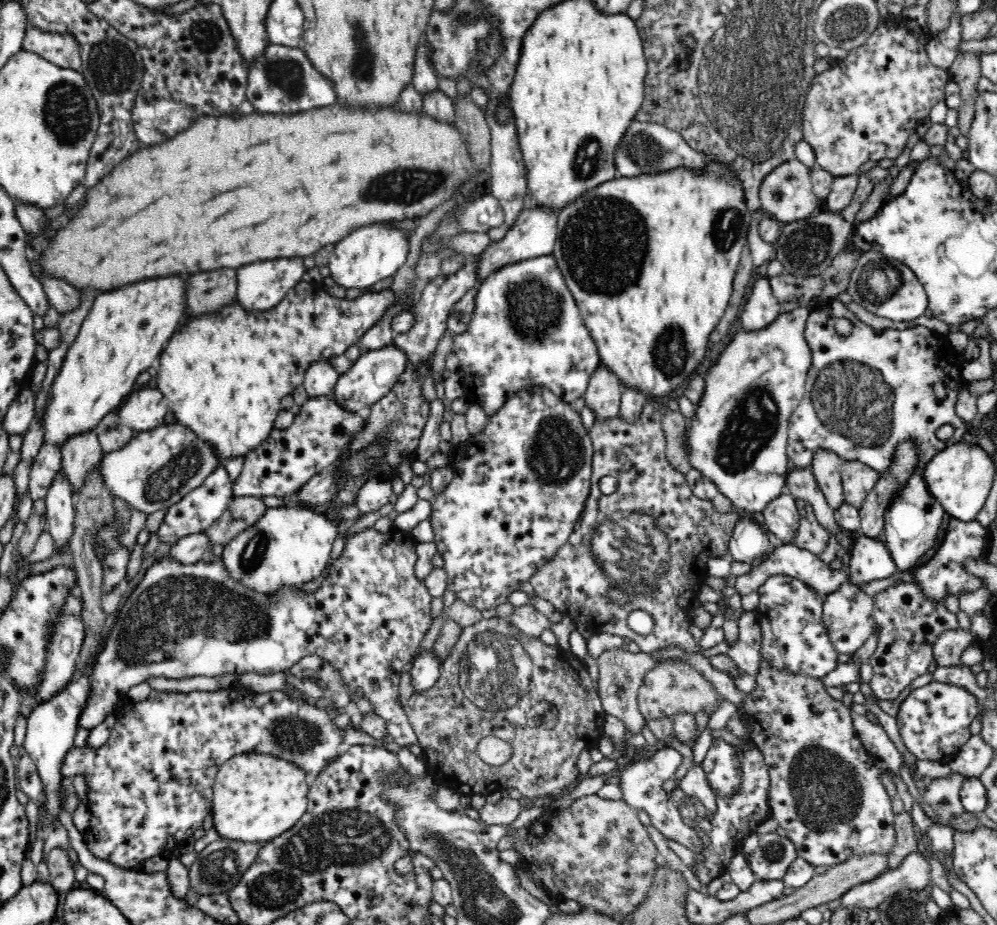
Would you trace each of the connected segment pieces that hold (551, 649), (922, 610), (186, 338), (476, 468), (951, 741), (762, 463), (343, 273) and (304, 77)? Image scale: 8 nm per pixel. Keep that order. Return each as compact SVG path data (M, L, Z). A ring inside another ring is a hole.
M491 617L491 618L483 618L480 621L477 621L475 624L464 627L462 632L460 633L459 639L454 644L454 648L450 651L450 654L445 658L443 662L443 668L441 669L440 676L438 680L434 683L434 686L427 688L423 691L414 691L406 704L403 704L403 709L409 718L409 723L413 726L414 734L416 735L415 742L418 743L418 746L422 748L424 754L424 763L425 769L428 775L430 775L437 786L444 786L450 789L450 792L456 792L459 794L460 798L465 798L471 800L476 794L480 794L480 796L488 796L489 794L494 794L494 792L503 792L506 794L515 794L517 796L521 796L523 798L537 798L539 796L548 796L550 794L554 794L556 790L564 790L564 788L570 789L573 785L576 785L578 781L583 777L578 769L578 756L580 753L586 748L596 747L599 743L601 734L604 732L604 718L607 715L606 711L603 709L601 705L601 700L599 699L599 692L596 689L596 686L592 682L590 682L589 674L587 673L587 667L584 663L583 659L575 660L570 654L563 651L558 645L548 645L544 643L540 637L534 637L530 635L524 635L519 628L516 628L509 620L500 618L500 617ZM491 630L494 632L499 632L500 634L505 634L506 636L511 636L515 638L526 651L526 654L532 660L532 673L530 677L529 687L527 691L522 694L522 696L518 699L516 704L509 706L508 708L500 708L500 710L488 710L488 708L480 708L476 702L472 702L466 694L464 694L464 689L462 689L462 684L460 684L460 658L462 658L462 654L464 654L464 650L466 650L468 642L472 642L474 640L474 636L476 634ZM492 735L502 740L505 740L512 746L512 756L508 762L501 764L500 766L489 766L482 759L479 758L477 753L477 744L484 738L485 736Z
M905 579L894 582L873 596L872 614L875 622L873 633L876 634L877 647L868 660L874 670L869 685L873 693L882 700L898 699L908 691L913 680L928 672L930 663L934 660L934 644L944 632L959 628L958 617L950 613L942 602L940 604L927 602L917 585Z
M303 280L291 288L275 307L265 311L248 310L246 307L242 307L242 303L236 298L223 304L218 308L218 312L200 313L186 318L179 325L160 353L156 362L157 377L153 382L156 384L156 389L164 396L169 409L176 415L176 421L180 424L186 424L196 436L210 443L223 460L246 456L248 452L258 448L258 444L270 436L270 432L274 430L276 416L282 410L280 401L284 396L292 395L296 387L303 384L303 378L309 364L315 360L330 361L332 356L342 354L350 345L358 343L361 336L377 322L378 317L390 303L393 303L393 293L387 290L382 290L379 293L364 293L361 297L349 301L346 298L340 299L331 295L322 282L311 283Z
M536 384L514 392L514 396L510 396L510 400L506 400L498 412L487 416L486 426L480 432L470 434L470 437L464 442L453 446L452 452L454 452L454 456L452 456L449 468L455 470L455 475L439 493L435 494L434 500L431 501L429 517L432 529L434 529L434 542L437 552L444 558L443 567L448 573L448 587L456 591L457 598L461 598L466 604L481 611L494 609L498 604L507 602L507 596L517 589L518 582L527 581L544 564L545 560L554 556L554 553L568 542L568 538L574 533L574 528L581 520L582 512L586 508L591 490L594 455L592 440L589 430L582 423L578 410L574 410L564 400L555 396L546 386Z
M934 680L906 693L896 720L904 744L917 759L947 764L972 736L970 724L978 713L978 697L974 693L956 684Z
M812 307L796 308L780 313L772 323L758 330L739 330L732 342L722 350L718 360L702 374L703 396L695 405L694 416L687 418L683 444L686 459L694 471L711 480L720 494L730 500L734 509L754 513L778 495L786 484L789 467L787 449L788 424L809 385L808 371L812 353L805 337L805 328Z
M393 221L373 222L353 228L335 242L328 265L331 277L346 288L366 288L380 280L391 278L408 260L409 232Z
M270 43L270 46L262 54L251 60L251 67L247 76L246 98L253 104L254 110L264 113L291 113L314 106L326 106L338 100L336 87L332 85L332 79L320 73L310 62L305 48L300 46L283 46L282 44Z

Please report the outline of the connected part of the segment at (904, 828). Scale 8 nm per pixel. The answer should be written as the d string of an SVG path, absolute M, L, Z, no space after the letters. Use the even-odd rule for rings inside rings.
M905 811L894 814L894 842L887 854L890 868L896 868L906 855L917 851L914 830L911 814Z

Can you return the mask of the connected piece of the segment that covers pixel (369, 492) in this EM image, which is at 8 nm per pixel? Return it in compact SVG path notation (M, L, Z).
M368 477L357 490L355 505L360 509L362 514L376 512L376 510L382 508L388 502L388 498L390 498L392 492L390 480Z

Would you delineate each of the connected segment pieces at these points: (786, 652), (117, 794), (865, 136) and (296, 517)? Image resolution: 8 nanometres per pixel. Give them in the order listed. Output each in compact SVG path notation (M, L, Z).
M788 575L770 576L757 590L760 600L755 619L762 629L762 657L775 668L804 672L821 679L838 666L838 653L830 642L821 616L824 596L804 581Z
M245 687L238 688L238 690L220 688L213 692L194 691L188 694L178 694L152 689L147 699L133 702L133 706L130 708L130 714L118 713L115 720L115 727L111 732L110 738L100 746L100 748L89 750L85 748L85 746L79 749L72 746L70 750L65 752L64 758L62 759L60 767L62 777L74 777L80 772L85 772L86 774L86 781L89 786L89 799L86 805L90 811L90 833L84 833L83 839L87 846L87 853L97 858L97 860L105 860L106 863L121 867L122 869L141 866L144 864L145 860L157 854L165 858L170 857L173 851L178 850L182 843L186 842L190 836L194 836L194 832L196 832L198 828L202 828L204 817L210 813L210 803L213 799L213 784L218 767L221 767L222 764L236 755L249 752L268 753L300 765L302 770L306 771L307 776L311 779L318 775L328 763L333 762L333 758L340 751L344 750L344 745L341 742L343 735L342 729L334 727L334 725L330 723L331 719L332 716L328 715L327 712L322 712L301 700L290 700L281 690L268 691L265 693L249 691L248 694L246 694Z
M888 16L888 18L884 19L878 25L878 28L870 34L864 44L859 48L848 51L848 54L846 54L842 60L835 60L832 62L824 72L816 72L811 80L804 108L802 109L801 140L804 140L806 144L811 146L815 155L816 164L835 177L843 177L857 173L860 166L863 166L867 162L876 163L883 158L891 162L898 158L898 155L902 152L904 146L906 146L906 141L908 140L908 136L910 136L910 132L914 132L921 124L922 120L929 118L932 108L944 98L944 87L952 81L952 75L948 72L948 69L942 69L934 65L927 54L920 54L920 50L924 50L924 42L920 42L920 34L914 34L914 31L906 25L906 22L906 16Z
M287 500L283 505L266 508L257 522L224 545L221 557L234 579L273 595L278 587L301 589L304 582L322 576L331 560L332 544L341 532L323 509Z

